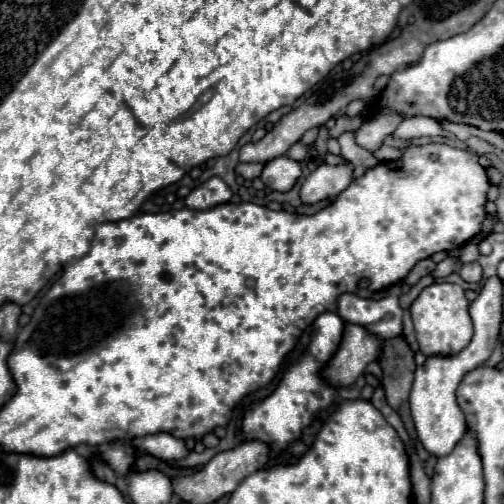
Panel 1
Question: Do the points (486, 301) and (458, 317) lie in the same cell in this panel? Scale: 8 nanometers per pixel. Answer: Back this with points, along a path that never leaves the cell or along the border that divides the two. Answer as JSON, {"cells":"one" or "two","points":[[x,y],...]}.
{"cells":"two","points":[[428,357],[455,356],[455,354],[459,354],[461,350],[464,350],[469,345],[474,329],[474,324],[469,314],[470,303]]}

